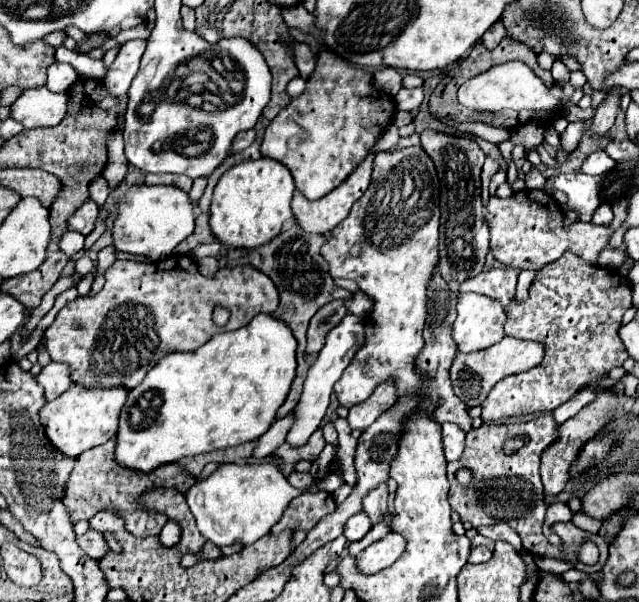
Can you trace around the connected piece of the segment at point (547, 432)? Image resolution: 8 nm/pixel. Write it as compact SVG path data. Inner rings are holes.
M541 413L531 421L523 421L523 423L499 423L499 425L483 425L479 429L471 429L465 437L465 449L463 455L453 461L447 463L447 479L451 483L449 489L449 505L455 513L459 513L461 521L469 521L473 527L481 527L481 525L495 525L495 523L507 523L511 525L521 541L525 551L533 553L533 555L545 555L545 557L554 557L571 561L577 567L578 546L583 545L583 541L593 541L599 548L600 558L595 567L599 571L601 565L605 564L608 558L608 543L600 536L595 539L591 533L581 531L579 527L575 527L571 521L567 523L557 523L553 525L553 531L561 537L562 546L555 548L547 537L541 533L541 525L543 525L543 517L547 511L545 505L545 497L543 497L543 485L541 485L541 475L539 475L539 465L541 465L541 453L543 449L547 449L547 445L557 439L557 427L559 423L553 419L551 413ZM517 433L523 433L529 437L529 443L513 455L503 455L501 447L503 441L507 437L513 437ZM459 469L469 469L473 473L473 483L469 487L461 485L455 479L455 473Z

